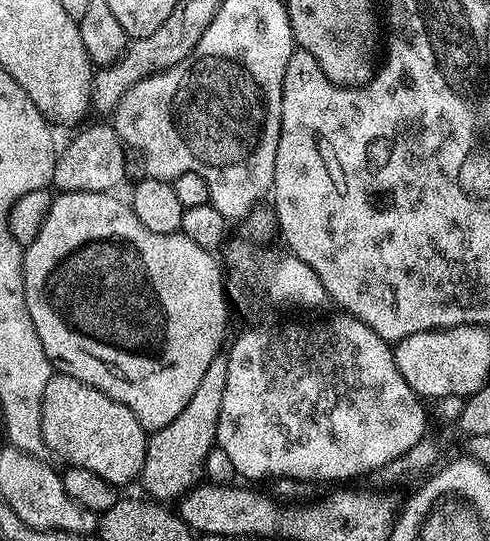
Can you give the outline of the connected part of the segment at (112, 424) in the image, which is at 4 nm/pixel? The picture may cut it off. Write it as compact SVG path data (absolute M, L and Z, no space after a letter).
M55 374L43 390L41 433L50 453L62 456L66 465L86 468L114 486L138 479L145 461L147 433L141 423L119 402L99 390L64 374Z

